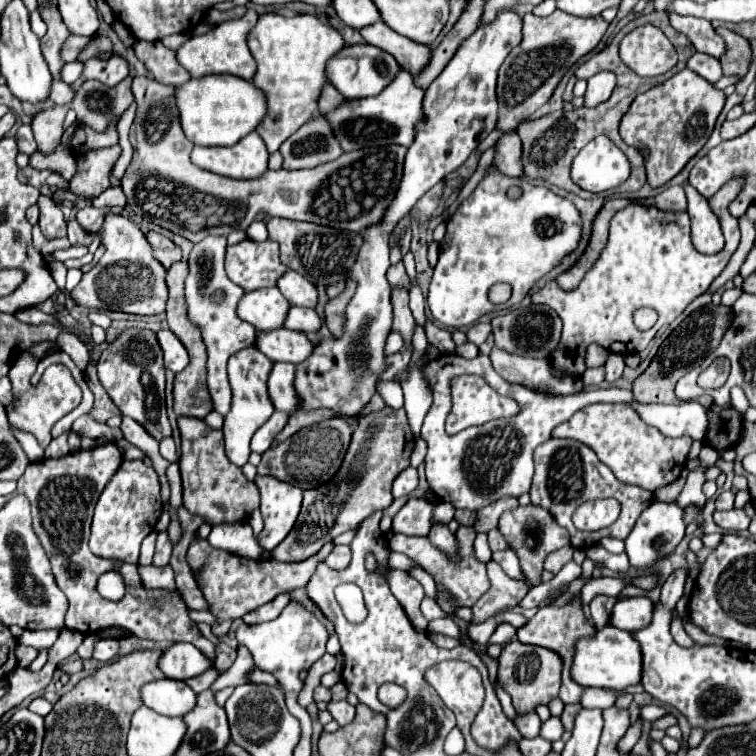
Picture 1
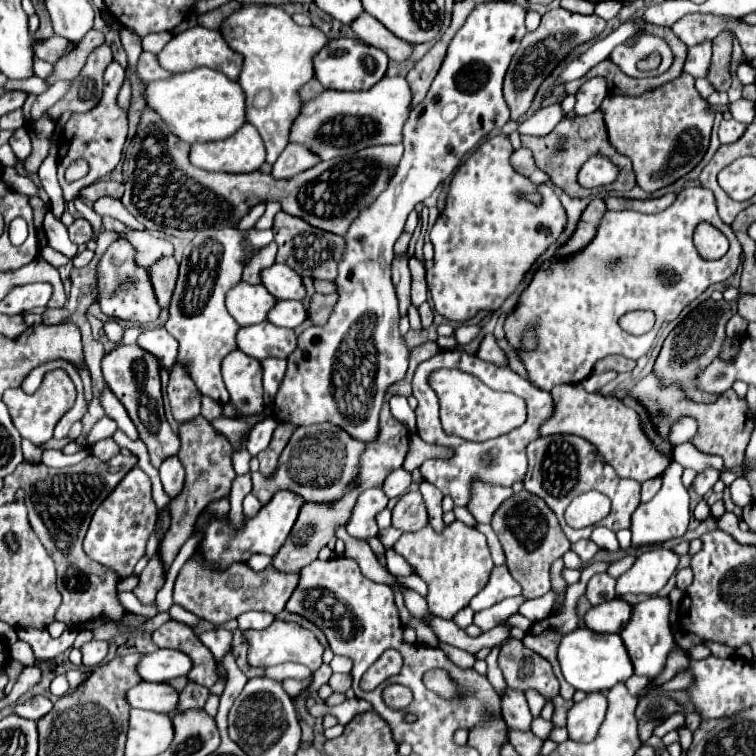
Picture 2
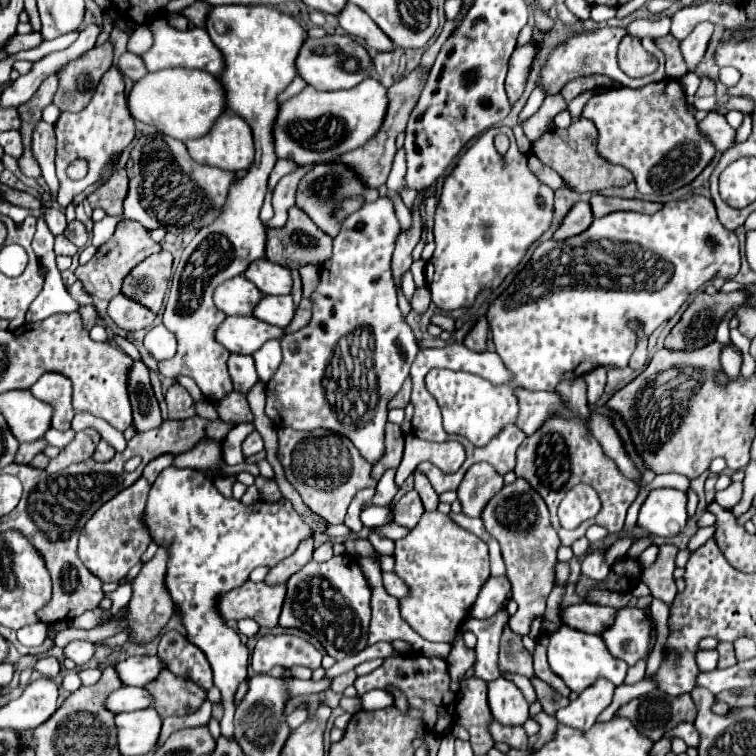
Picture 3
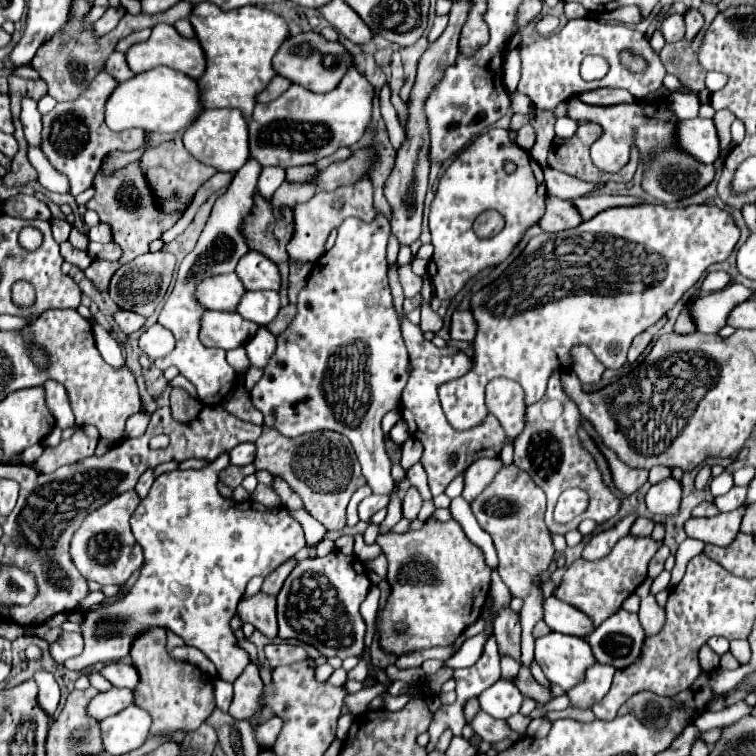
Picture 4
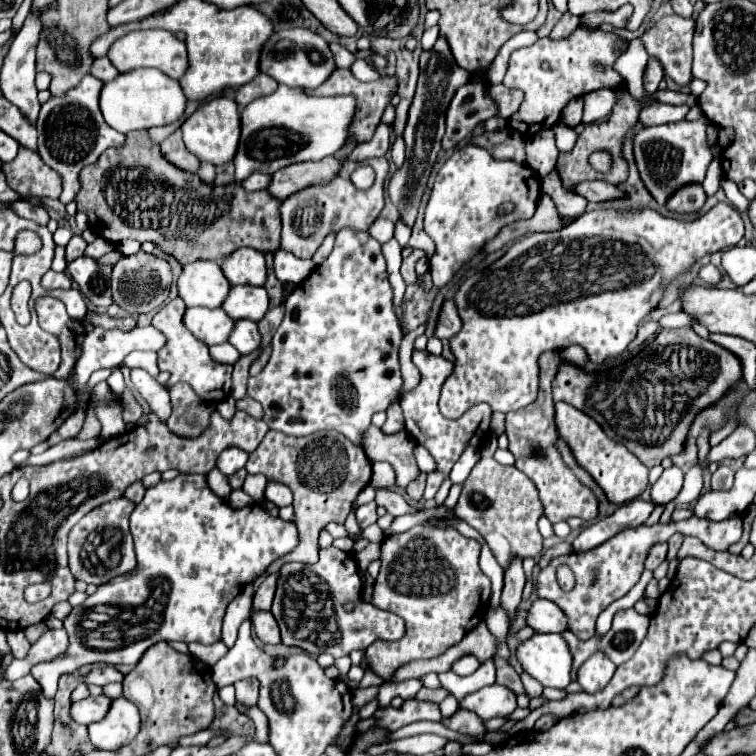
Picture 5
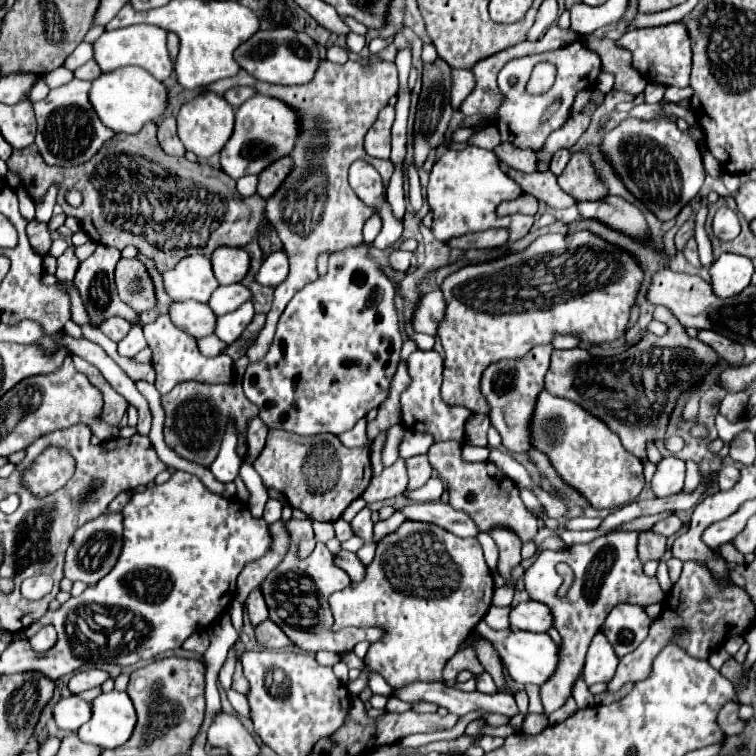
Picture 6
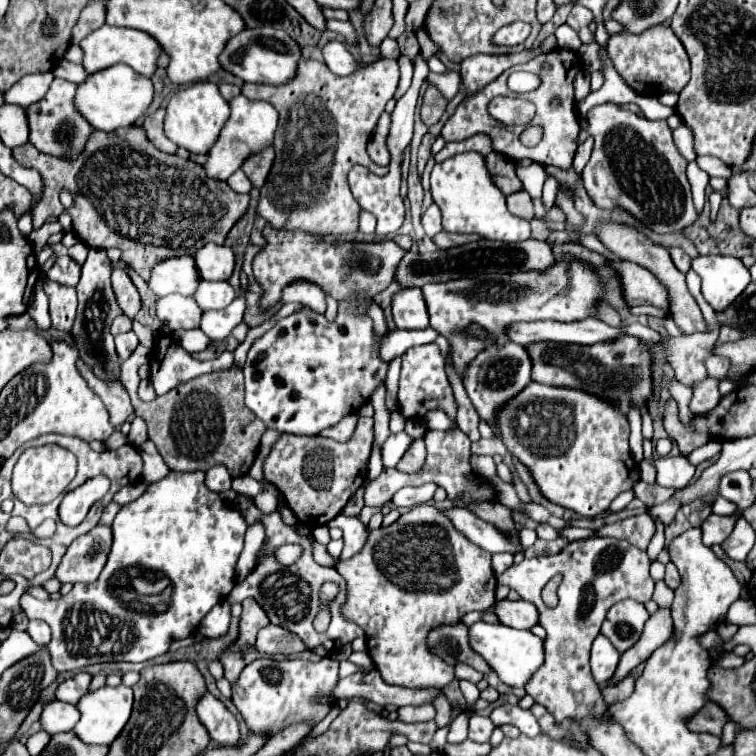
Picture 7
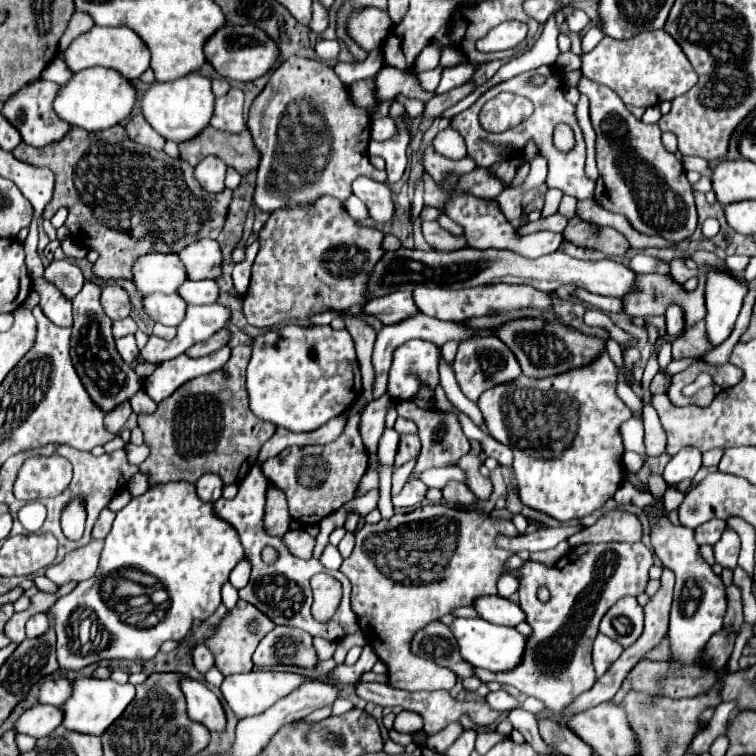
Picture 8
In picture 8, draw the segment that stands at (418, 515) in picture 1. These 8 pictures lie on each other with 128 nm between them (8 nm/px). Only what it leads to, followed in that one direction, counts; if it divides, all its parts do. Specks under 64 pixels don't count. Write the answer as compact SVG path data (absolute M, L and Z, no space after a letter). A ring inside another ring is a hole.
M404 434L400 436L398 452L396 452L396 466L406 464L408 460L416 458L420 454L420 438L418 434Z

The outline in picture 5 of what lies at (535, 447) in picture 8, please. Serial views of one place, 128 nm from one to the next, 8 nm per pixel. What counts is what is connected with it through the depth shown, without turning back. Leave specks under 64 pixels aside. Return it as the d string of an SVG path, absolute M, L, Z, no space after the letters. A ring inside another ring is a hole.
M556 402L556 430L560 432L560 440L564 440L580 468L584 468L594 482L604 490L610 504L624 504L628 500L638 498L646 486L648 486L648 468L624 448L618 440L612 440L596 420L580 412L578 408L572 408L570 404Z

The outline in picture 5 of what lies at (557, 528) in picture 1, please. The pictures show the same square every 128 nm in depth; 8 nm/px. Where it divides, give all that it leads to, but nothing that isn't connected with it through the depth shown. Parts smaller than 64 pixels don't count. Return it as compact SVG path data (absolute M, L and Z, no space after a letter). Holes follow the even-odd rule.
M490 436L490 440L484 442L482 458L472 468L470 476L466 478L462 485L461 495L454 509L458 518L468 522L472 528L476 528L486 538L486 544L490 546L494 558L498 560L500 566L506 568L514 554L520 556L520 558L526 558L526 556L538 558L540 556L540 552L542 552L542 534L538 532L536 524L538 524L540 514L544 512L544 506L542 506L542 502L538 498L538 490L532 484L532 480L526 474L522 474L520 470L516 470L516 468L506 468L506 466L498 464L494 460L494 450L496 450L496 438ZM526 672L520 678L522 678L522 684L524 684L524 690L526 690L528 698L540 698L542 696L542 684L538 680L534 680L532 676L528 678Z

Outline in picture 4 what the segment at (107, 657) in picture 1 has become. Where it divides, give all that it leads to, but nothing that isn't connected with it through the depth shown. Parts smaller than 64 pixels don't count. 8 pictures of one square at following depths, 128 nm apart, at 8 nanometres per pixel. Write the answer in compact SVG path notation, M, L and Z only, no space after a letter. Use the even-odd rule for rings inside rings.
M60 632L58 640L50 644L50 656L58 664L62 664L66 658L78 656L82 652L82 646L84 646L84 640L78 632Z

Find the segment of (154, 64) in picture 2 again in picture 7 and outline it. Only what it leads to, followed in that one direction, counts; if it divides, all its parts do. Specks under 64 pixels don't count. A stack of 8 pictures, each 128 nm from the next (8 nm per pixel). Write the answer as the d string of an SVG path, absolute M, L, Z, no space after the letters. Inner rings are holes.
M60 60L56 64L56 68L52 68L52 74L56 78L62 78L62 80L68 80L68 82L74 82L74 84L80 84L88 76L80 64L72 64L68 60Z

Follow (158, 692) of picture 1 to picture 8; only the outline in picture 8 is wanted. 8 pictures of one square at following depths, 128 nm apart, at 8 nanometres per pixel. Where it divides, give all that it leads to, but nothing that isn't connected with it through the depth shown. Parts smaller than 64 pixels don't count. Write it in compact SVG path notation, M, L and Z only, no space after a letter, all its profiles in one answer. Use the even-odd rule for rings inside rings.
M32 706L28 708L16 722L14 732L26 734L32 738L44 738L48 736L56 726L62 724L62 712L58 706Z

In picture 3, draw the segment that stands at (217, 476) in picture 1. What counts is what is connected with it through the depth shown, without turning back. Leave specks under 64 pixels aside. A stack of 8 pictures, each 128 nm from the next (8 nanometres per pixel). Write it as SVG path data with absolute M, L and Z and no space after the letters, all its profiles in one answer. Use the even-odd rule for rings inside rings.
M214 440L198 442L192 450L176 456L172 462L172 466L176 468L196 468L212 478L218 474L216 466L220 464L222 464L222 450L220 450L220 442ZM158 548L156 556L142 566L140 574L136 576L136 580L132 582L132 598L128 602L128 610L126 610L126 616L124 618L116 618L114 622L108 622L106 626L98 626L98 628L92 628L92 630L76 630L72 626L68 628L62 628L58 634L56 634L56 640L54 644L64 648L68 642L72 640L88 640L92 644L98 644L100 640L106 640L118 632L128 632L128 638L130 642L134 644L148 644L152 642L154 638L160 636L160 630L166 626L166 622L172 618L174 614L174 606L172 606L172 600L164 588L164 574L166 574L166 550L164 548Z

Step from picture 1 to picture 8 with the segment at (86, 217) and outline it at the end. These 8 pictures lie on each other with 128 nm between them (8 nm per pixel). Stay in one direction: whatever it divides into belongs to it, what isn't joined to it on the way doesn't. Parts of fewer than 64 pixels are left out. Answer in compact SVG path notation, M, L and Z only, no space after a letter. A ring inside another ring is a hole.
M54 260L44 270L44 278L46 278L46 282L54 284L68 300L72 300L84 286L84 276L82 276L80 268L70 260Z

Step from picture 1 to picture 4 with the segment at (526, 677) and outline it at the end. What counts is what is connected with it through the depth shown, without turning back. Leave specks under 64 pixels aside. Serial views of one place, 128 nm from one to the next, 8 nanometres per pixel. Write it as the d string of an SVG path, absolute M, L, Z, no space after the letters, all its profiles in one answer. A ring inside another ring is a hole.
M504 606L494 620L494 636L500 654L508 654L520 662L520 618L510 606Z

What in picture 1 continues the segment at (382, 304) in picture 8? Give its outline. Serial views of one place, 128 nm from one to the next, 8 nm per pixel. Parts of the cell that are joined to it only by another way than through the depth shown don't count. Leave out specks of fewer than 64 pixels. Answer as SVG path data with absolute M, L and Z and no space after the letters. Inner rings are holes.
M496 346L490 352L490 360L500 376L504 376L510 382L526 384L528 388L538 392L566 396L566 394L576 394L584 388L580 378L554 376L552 368L548 366L550 364L548 360L508 354Z

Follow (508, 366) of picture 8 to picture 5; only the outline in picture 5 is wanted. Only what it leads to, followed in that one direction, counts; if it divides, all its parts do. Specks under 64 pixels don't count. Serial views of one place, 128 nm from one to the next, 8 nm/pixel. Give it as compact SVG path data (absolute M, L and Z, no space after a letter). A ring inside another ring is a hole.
M544 352L540 356L540 392L536 404L528 408L520 408L520 412L506 414L506 436L508 450L516 458L516 468L524 470L524 474L536 484L540 492L540 500L544 504L544 512L550 522L560 522L570 516L578 516L582 520L594 520L598 516L598 500L596 496L580 484L568 466L562 462L554 442L558 440L556 424L554 424L554 400L552 400L552 380L558 370L560 352Z

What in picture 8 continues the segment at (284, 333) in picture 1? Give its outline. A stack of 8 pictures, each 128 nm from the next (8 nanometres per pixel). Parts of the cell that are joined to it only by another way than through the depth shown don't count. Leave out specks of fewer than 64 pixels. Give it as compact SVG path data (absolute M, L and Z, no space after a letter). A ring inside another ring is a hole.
M148 294L142 296L144 312L164 326L178 326L186 314L186 302L178 294Z

